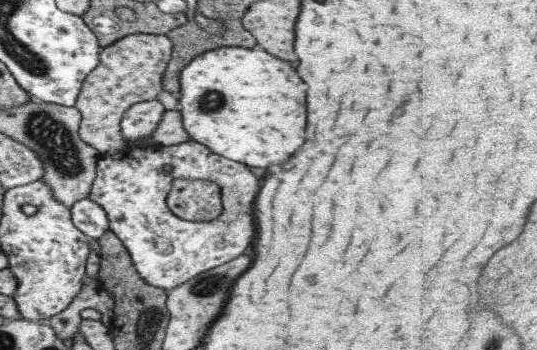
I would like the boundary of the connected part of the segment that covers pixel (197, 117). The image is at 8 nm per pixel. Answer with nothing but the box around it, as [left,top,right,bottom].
[179,46,307,168]

